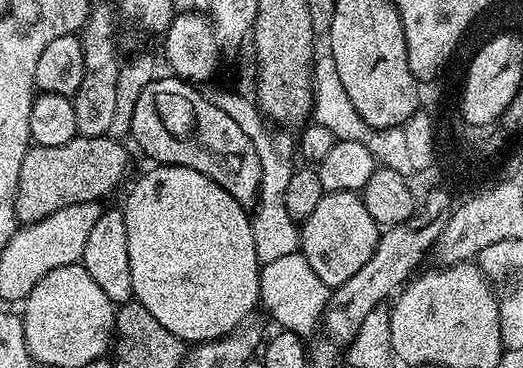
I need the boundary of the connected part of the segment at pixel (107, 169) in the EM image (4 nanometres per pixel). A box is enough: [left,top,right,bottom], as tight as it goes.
[16,134,128,225]

